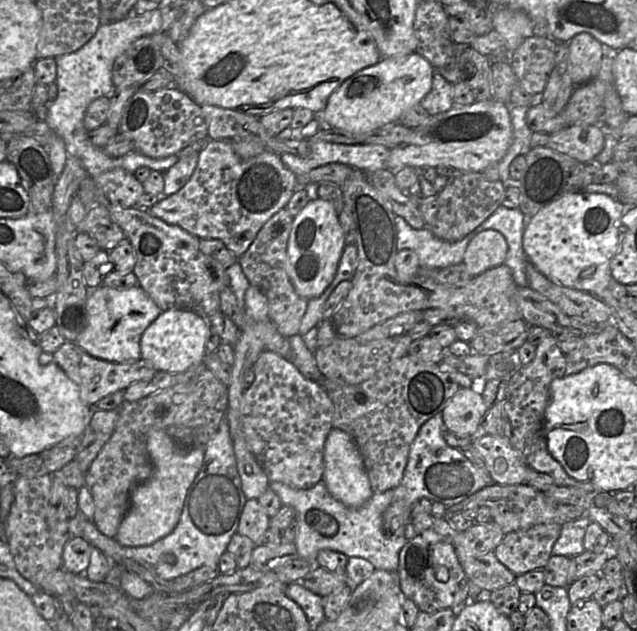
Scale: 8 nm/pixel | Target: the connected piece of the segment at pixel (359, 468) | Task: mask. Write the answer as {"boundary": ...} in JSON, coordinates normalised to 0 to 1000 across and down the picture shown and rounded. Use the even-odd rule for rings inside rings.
{"boundary":[[[531,678],[520,680],[509,707],[509,735],[505,762],[516,781],[543,802],[562,805],[586,784],[564,712],[545,685]]]}

